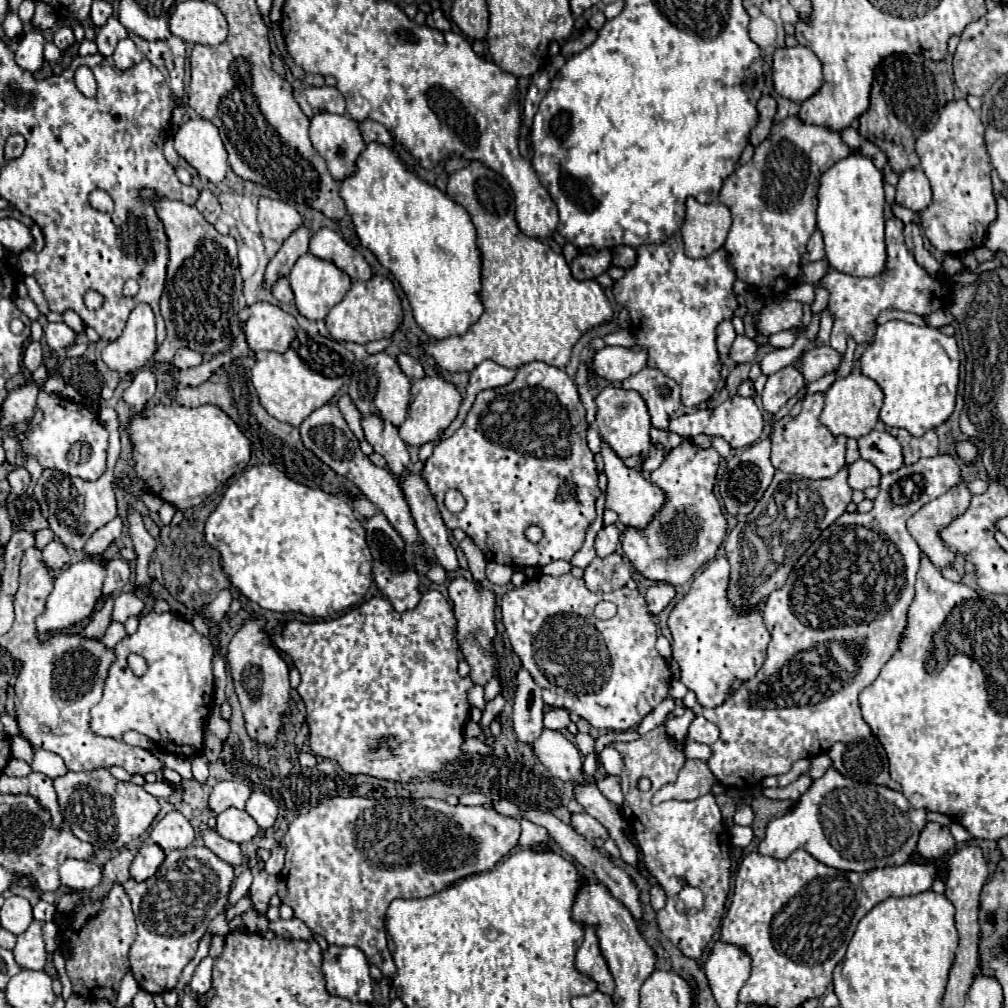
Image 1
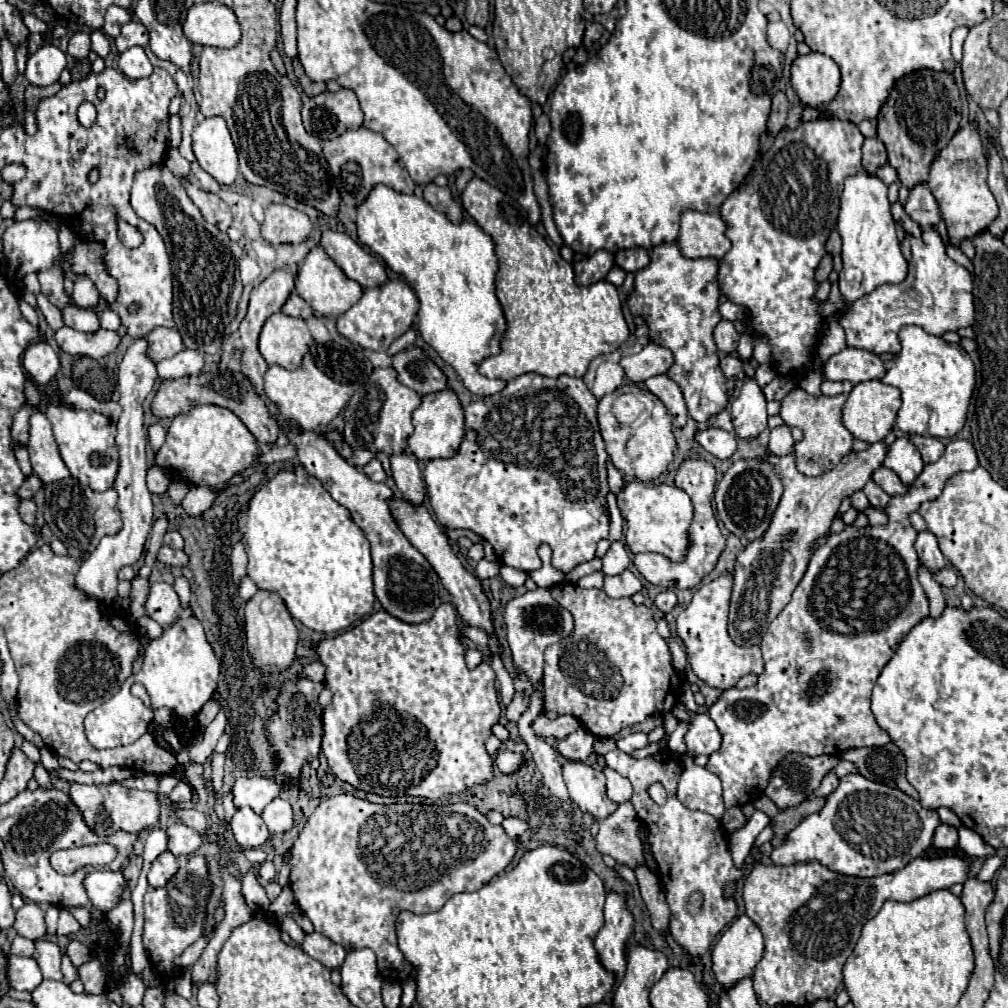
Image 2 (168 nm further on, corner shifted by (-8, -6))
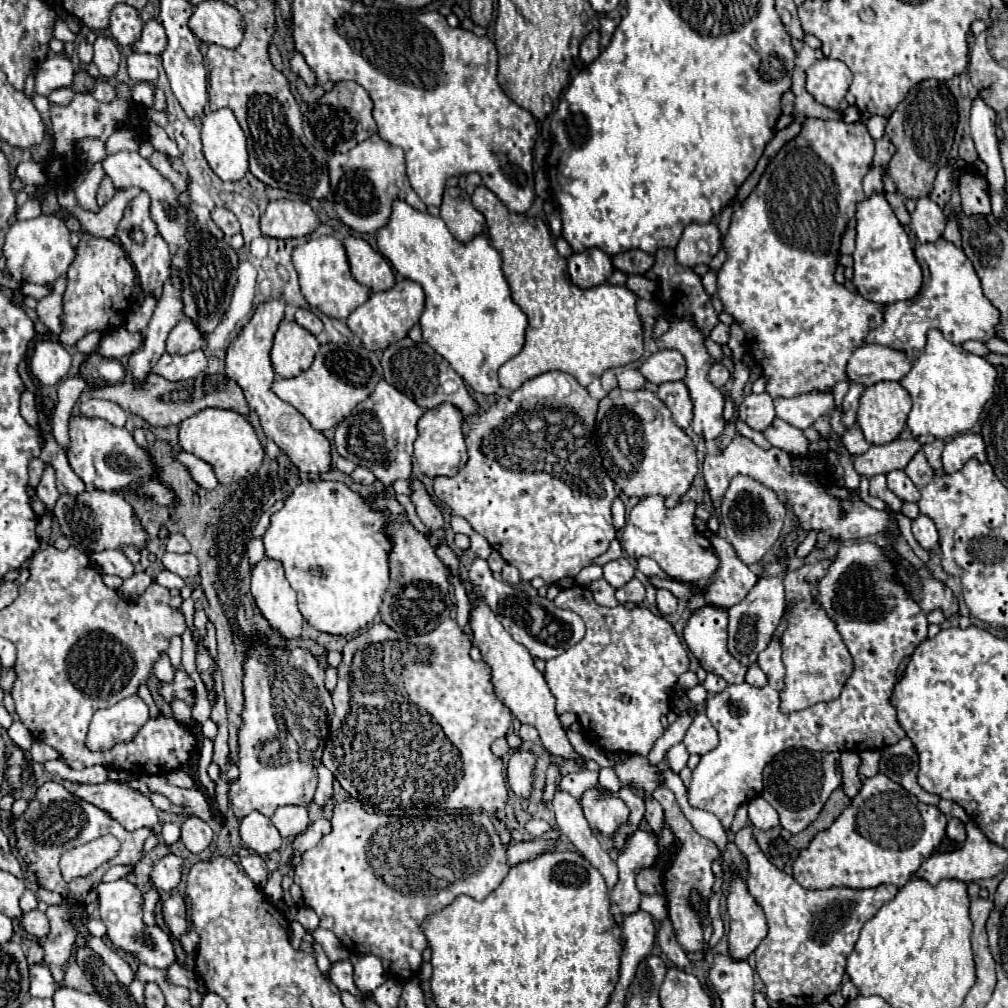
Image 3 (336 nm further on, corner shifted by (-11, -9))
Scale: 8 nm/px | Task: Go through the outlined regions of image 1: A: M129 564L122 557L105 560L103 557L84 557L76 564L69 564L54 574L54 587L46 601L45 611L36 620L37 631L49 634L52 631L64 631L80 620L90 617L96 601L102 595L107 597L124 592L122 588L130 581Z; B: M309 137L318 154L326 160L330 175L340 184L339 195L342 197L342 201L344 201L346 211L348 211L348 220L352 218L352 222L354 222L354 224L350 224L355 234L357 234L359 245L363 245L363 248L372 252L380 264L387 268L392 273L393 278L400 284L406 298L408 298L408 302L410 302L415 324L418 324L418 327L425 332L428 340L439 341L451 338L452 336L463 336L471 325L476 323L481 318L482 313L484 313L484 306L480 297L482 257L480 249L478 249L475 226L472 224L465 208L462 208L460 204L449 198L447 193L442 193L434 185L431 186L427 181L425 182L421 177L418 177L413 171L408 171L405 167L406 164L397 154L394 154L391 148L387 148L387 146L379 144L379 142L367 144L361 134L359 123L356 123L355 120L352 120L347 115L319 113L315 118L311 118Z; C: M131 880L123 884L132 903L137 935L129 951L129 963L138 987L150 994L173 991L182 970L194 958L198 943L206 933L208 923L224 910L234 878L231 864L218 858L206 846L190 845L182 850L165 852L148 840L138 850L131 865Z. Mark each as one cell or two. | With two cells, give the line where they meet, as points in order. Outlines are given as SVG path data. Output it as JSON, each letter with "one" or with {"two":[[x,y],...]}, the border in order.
{"A":{"two":[[109,560],[101,589],[103,594]]},"B":{"two":[[367,144],[355,161],[356,170],[339,183]]},"C":{"two":[[165,852],[163,861],[152,875],[142,881],[131,879]]}}

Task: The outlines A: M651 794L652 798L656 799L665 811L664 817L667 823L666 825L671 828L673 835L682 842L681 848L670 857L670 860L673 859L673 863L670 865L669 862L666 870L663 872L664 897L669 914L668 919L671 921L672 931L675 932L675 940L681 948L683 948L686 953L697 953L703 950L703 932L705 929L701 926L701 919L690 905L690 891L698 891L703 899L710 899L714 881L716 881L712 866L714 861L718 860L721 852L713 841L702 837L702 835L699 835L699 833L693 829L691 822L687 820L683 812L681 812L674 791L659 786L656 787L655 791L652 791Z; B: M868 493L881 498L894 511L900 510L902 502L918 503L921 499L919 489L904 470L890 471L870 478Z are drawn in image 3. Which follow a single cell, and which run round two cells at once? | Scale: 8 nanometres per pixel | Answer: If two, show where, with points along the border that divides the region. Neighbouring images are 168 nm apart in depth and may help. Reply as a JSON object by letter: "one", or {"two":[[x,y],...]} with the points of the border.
{"A":"one","B":{"two":[[886,474],[885,478],[888,488],[901,502]]}}

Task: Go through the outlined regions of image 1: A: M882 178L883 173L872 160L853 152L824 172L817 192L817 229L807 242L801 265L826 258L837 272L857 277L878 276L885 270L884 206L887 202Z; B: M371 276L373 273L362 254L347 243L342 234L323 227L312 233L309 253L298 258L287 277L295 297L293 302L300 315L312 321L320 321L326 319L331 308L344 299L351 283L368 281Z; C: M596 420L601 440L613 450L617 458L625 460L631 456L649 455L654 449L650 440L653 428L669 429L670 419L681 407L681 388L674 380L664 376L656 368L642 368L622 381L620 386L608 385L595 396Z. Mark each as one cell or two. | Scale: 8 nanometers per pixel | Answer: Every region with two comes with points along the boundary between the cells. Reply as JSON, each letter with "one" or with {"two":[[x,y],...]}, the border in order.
{"A":{"two":[[817,229],[822,235],[825,257]]},"B":{"two":[[309,253],[311,252],[318,257],[331,261],[347,275],[351,282]]},"C":{"two":[[620,387],[634,389],[641,396],[645,402],[652,425]]}}

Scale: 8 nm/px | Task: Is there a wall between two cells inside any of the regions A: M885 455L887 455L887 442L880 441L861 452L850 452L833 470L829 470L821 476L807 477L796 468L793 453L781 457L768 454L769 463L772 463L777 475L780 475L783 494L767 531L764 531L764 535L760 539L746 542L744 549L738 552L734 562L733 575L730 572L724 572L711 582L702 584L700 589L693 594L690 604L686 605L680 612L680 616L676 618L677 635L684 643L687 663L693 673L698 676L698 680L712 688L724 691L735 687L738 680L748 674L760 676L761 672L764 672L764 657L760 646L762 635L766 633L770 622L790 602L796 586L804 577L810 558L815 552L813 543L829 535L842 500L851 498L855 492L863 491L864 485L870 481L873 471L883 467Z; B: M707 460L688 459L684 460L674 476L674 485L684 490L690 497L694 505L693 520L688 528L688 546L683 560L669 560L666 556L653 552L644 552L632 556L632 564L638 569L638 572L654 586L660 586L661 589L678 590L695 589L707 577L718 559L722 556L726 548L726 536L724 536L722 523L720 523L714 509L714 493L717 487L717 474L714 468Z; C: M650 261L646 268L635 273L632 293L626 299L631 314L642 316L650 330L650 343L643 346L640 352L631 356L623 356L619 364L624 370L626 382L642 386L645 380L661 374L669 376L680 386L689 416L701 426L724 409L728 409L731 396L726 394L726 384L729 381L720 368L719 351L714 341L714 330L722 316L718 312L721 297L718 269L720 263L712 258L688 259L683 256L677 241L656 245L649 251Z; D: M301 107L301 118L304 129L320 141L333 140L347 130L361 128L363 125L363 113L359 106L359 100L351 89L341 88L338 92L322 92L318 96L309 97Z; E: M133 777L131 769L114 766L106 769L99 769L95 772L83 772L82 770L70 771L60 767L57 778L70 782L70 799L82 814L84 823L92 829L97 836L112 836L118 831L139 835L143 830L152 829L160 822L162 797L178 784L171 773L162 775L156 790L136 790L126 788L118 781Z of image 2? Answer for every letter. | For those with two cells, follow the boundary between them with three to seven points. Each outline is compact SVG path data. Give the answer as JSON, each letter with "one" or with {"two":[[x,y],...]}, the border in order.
{"A":{"two":[[733,575],[728,606],[728,635],[739,645],[748,646],[756,643],[759,645]]},"B":"one","C":{"two":[[650,341],[663,345],[671,351],[673,361],[665,372],[666,374]]},"D":"one","E":{"two":[[116,782],[105,784],[79,783],[76,781],[70,783]]}}

